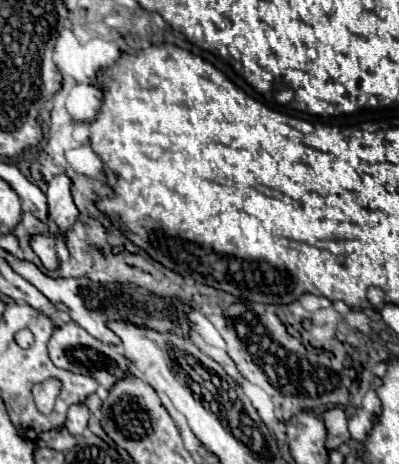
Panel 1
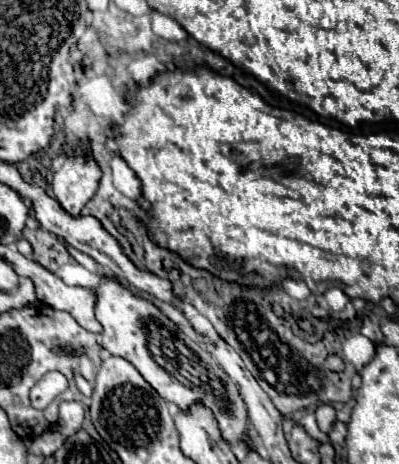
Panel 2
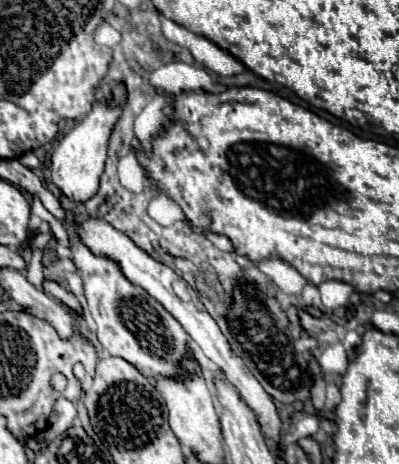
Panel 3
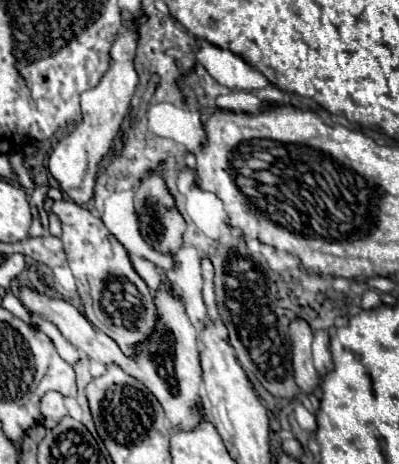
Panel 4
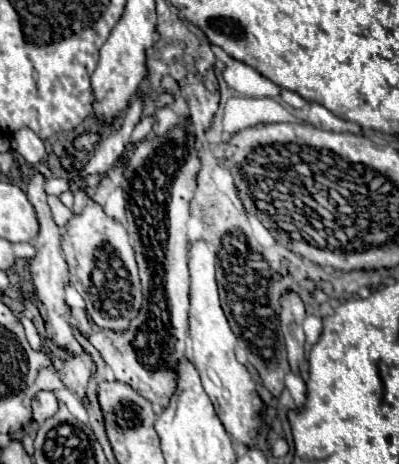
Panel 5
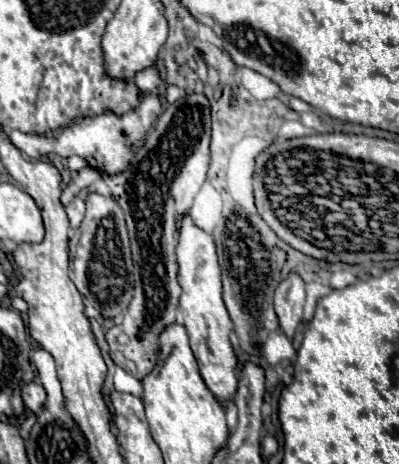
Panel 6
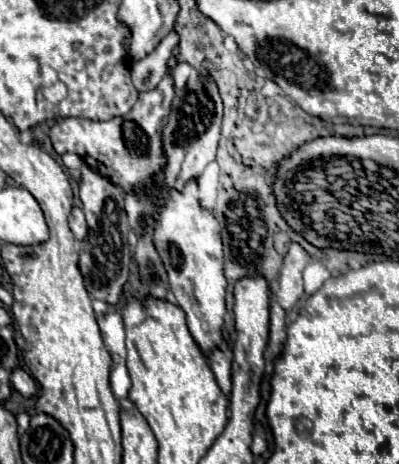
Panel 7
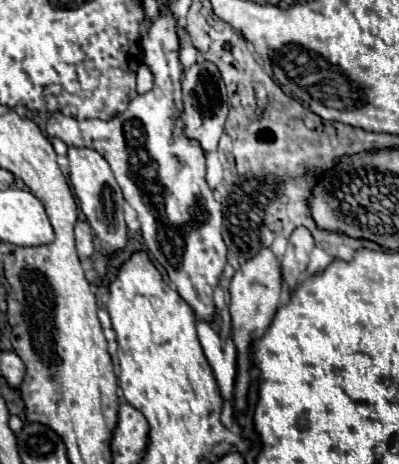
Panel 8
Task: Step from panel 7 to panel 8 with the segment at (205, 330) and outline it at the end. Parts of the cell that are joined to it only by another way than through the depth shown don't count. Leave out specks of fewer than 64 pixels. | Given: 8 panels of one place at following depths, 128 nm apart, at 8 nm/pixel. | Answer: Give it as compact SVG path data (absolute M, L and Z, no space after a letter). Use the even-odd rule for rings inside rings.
M164 10L164 14L150 26L148 34L142 36L142 54L144 62L150 66L154 74L154 88L142 96L136 96L128 110L120 116L104 122L104 120L76 120L70 116L64 116L60 112L52 114L46 132L52 138L60 138L66 146L76 148L94 148L112 168L116 182L126 198L126 202L138 212L138 220L142 224L142 236L146 240L148 250L154 254L154 258L164 266L168 278L176 284L176 292L186 300L186 304L192 308L192 312L204 320L212 322L216 314L214 306L214 288L220 282L220 274L226 264L226 244L222 240L222 208L214 200L212 190L208 188L204 174L206 174L206 156L198 144L192 140L186 140L183 133L183 124L180 119L180 104L182 104L182 92L180 92L180 80L182 80L182 64L178 60L178 34L176 34L176 22L172 20L170 12Z

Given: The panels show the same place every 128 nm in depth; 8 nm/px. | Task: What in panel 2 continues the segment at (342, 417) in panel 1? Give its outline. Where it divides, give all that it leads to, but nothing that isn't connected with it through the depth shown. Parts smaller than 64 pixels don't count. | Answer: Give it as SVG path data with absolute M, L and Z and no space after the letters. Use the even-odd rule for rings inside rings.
M322 404L322 406L318 406L318 410L316 410L316 418L318 418L318 426L320 426L320 430L322 430L324 434L330 434L332 426L338 422L338 418L336 418L336 410L334 410L330 404Z

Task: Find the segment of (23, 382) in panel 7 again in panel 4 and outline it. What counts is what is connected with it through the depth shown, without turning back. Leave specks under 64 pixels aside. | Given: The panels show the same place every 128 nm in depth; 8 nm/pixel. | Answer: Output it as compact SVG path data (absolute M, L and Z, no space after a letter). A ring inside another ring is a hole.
M48 392L40 402L44 428L52 430L64 416L68 416L68 408L64 404L64 396L58 392Z

